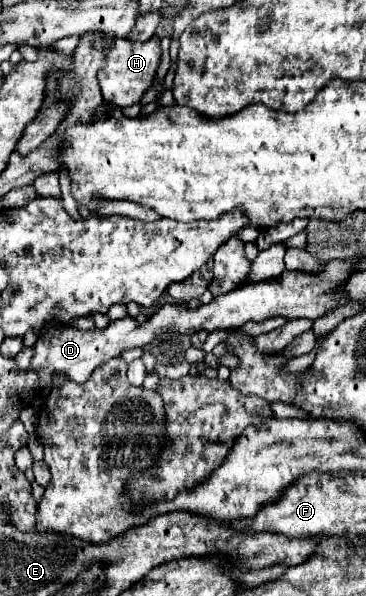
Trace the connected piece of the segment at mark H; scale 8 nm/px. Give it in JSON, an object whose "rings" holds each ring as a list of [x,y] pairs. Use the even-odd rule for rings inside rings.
{"rings":[[[115,38],[109,46],[109,60],[107,66],[99,74],[99,84],[101,84],[101,94],[105,102],[117,104],[121,108],[133,106],[141,102],[143,94],[153,86],[153,80],[157,76],[161,60],[161,48],[159,40],[147,40],[147,42],[133,42],[133,40],[121,40]]]}

